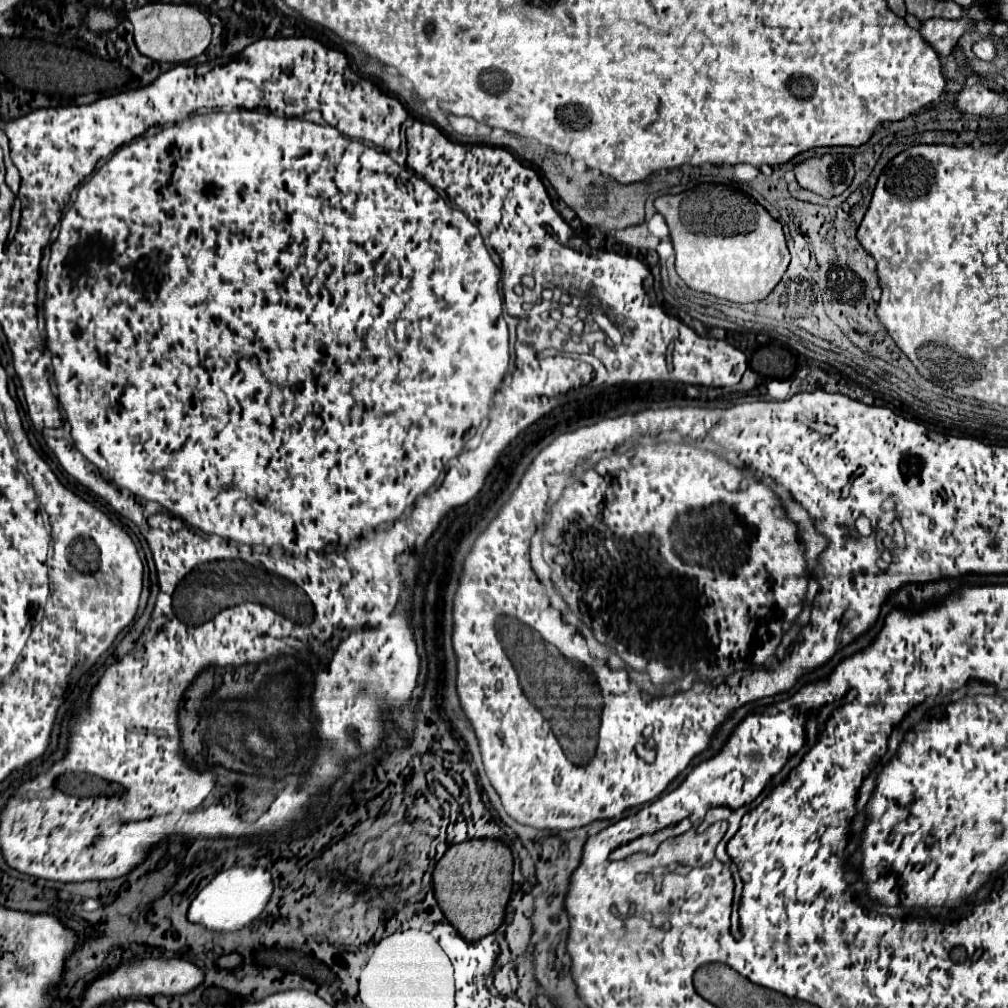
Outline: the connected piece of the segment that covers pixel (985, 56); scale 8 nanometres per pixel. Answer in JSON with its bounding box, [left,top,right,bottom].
[973,39,997,61]

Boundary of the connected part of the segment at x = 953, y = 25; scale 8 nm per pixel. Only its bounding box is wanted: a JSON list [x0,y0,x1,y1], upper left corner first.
[918,17,974,57]

